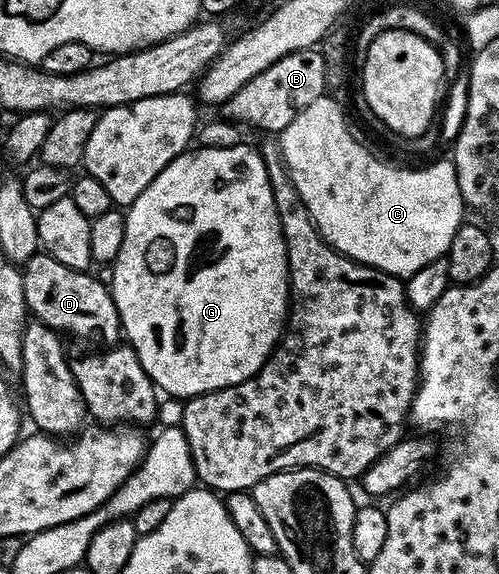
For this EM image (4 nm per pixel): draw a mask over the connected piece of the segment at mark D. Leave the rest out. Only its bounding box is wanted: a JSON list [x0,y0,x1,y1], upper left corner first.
[21,253,123,349]

